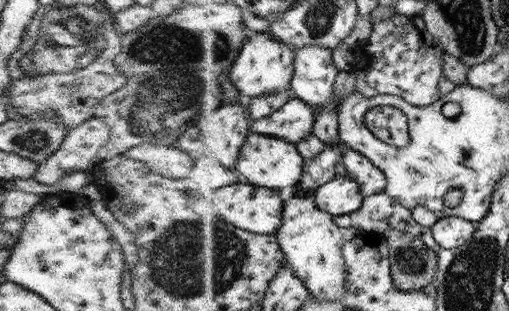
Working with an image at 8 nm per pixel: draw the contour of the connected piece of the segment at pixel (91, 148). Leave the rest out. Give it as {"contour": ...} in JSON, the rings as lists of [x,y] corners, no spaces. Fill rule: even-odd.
{"contour":[[[92,117],[83,123],[80,123],[77,127],[68,130],[65,139],[59,146],[59,149],[52,153],[51,157],[48,157],[44,163],[40,163],[34,179],[38,183],[45,186],[56,186],[60,179],[62,179],[66,173],[76,173],[76,171],[84,172],[93,167],[99,162],[98,154],[99,150],[104,146],[104,143],[108,140],[110,128],[108,128],[100,119]]]}

